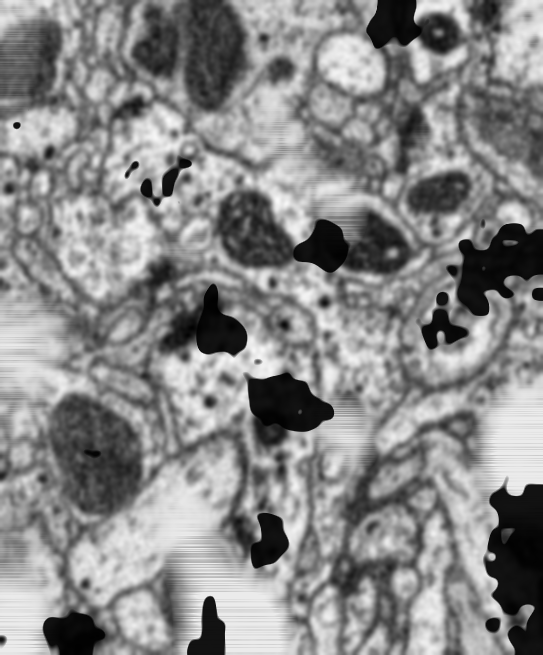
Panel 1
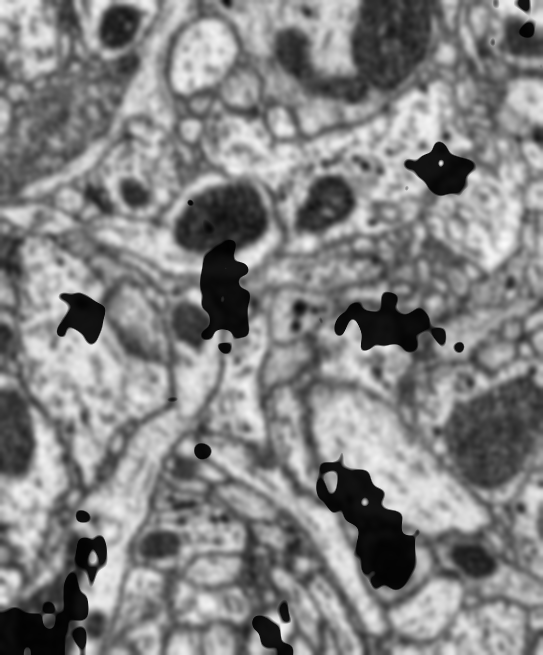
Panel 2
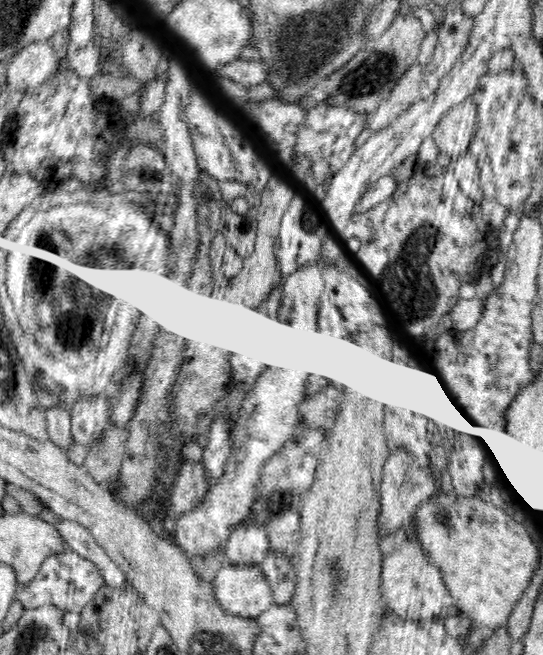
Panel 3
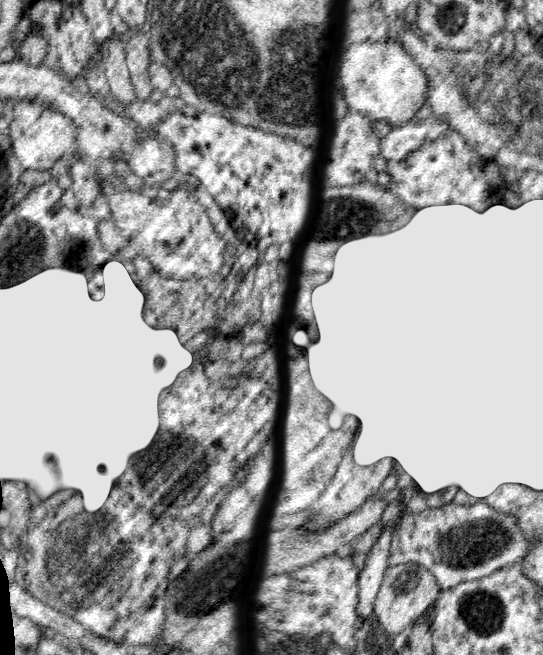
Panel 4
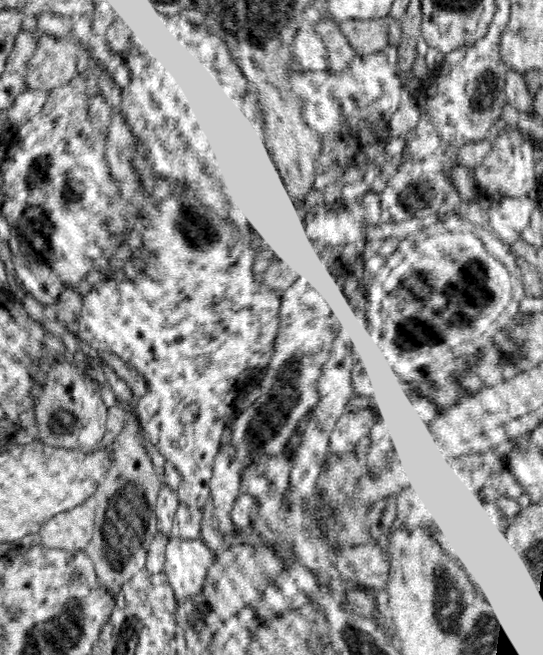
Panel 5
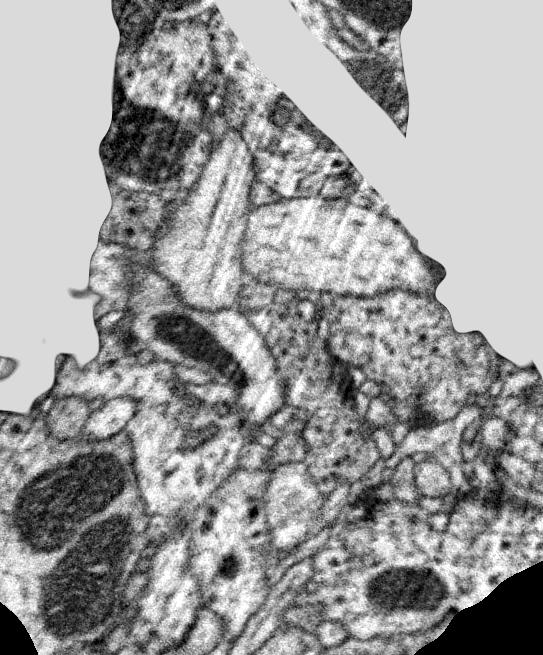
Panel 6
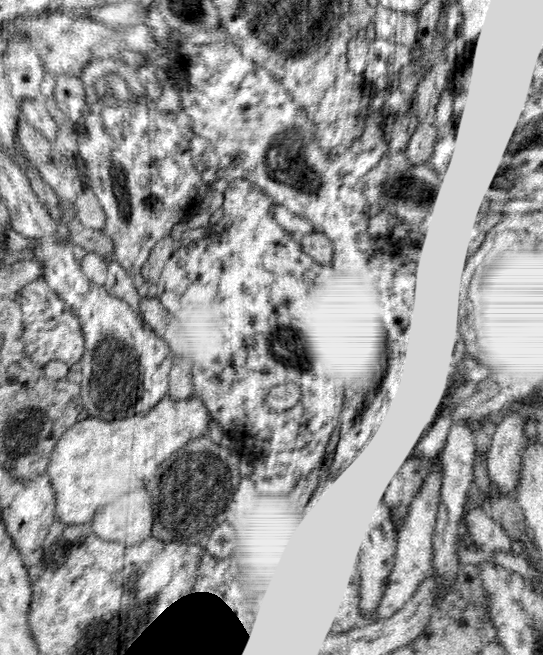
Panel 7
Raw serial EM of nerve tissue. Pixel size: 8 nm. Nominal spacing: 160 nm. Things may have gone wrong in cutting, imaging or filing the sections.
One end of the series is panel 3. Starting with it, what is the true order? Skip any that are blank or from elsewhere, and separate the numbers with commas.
3, 5, 7, 1, 2, 4, 6

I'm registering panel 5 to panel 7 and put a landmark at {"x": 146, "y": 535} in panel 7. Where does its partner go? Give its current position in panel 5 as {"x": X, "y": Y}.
{"x": 85, "y": 553}

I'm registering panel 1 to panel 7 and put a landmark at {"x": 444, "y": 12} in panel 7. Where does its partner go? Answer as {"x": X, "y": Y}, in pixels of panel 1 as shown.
{"x": 389, "y": 85}

